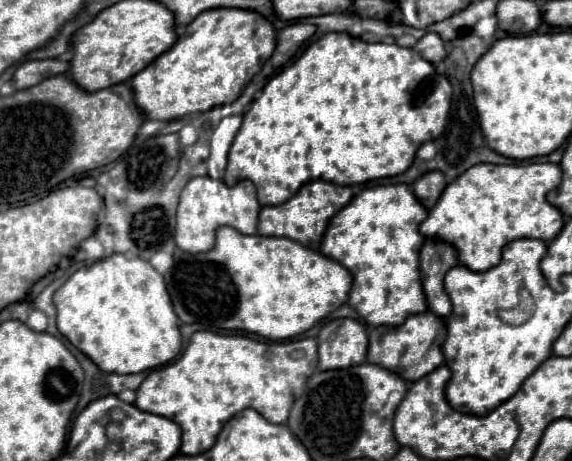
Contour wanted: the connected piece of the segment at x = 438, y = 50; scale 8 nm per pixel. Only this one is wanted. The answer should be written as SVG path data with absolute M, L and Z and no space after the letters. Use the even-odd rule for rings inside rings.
M428 32L424 38L420 38L418 44L414 46L414 50L416 50L418 54L422 54L422 56L424 56L428 62L432 62L432 64L442 62L444 56L446 56L446 48L444 48L442 38L440 38L438 34L432 34L432 32Z

